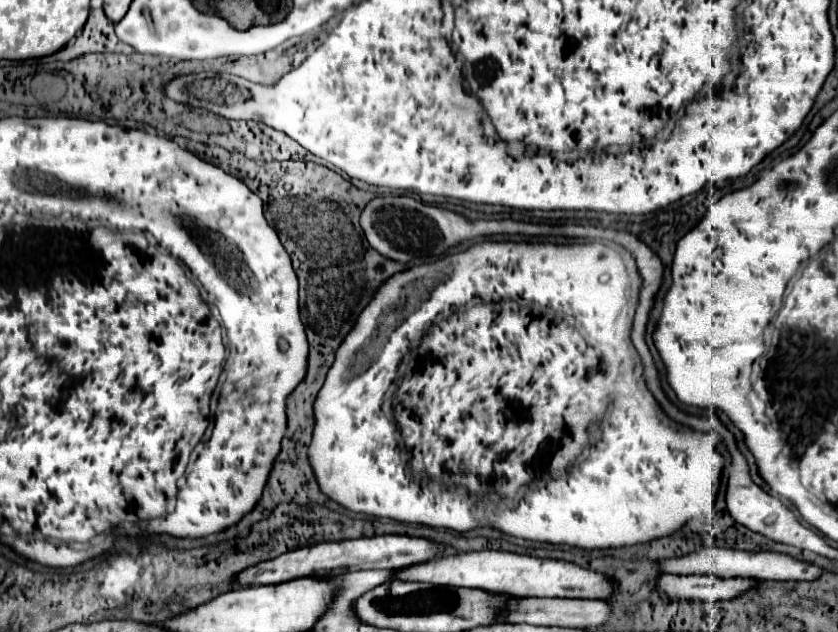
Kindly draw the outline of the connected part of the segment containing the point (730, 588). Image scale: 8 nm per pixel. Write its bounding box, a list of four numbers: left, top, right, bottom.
[657,575,751,601]

